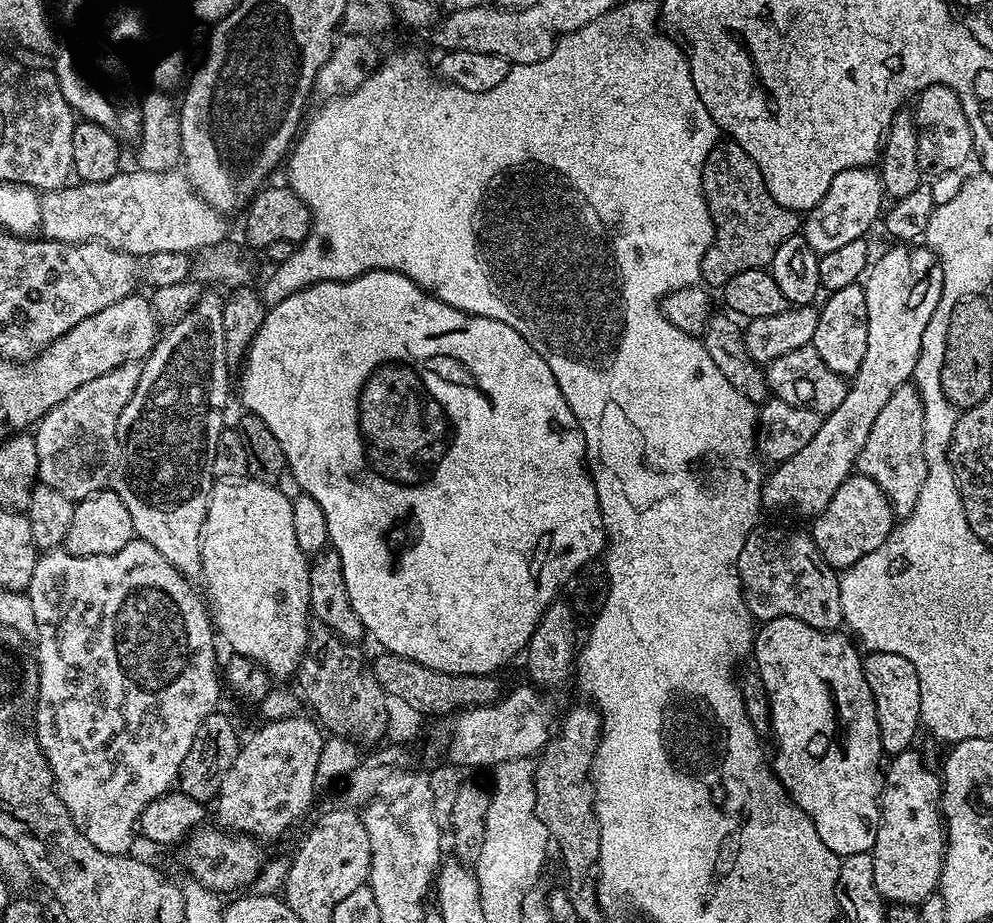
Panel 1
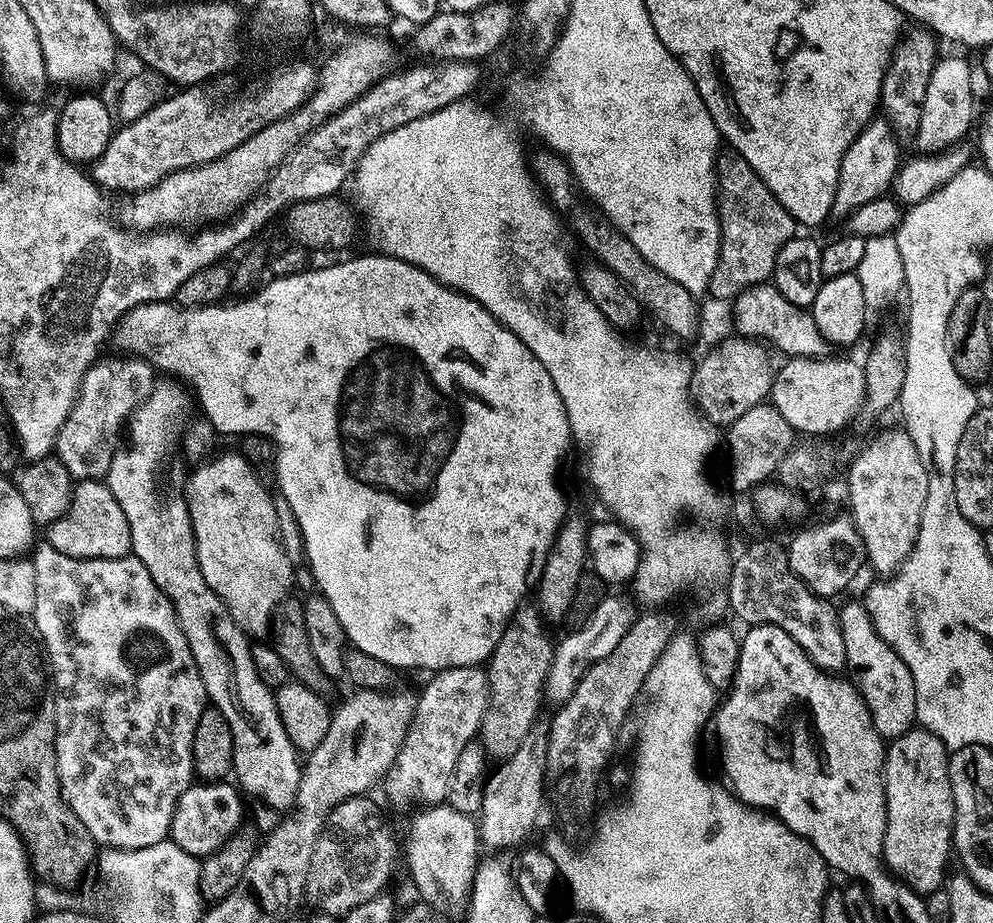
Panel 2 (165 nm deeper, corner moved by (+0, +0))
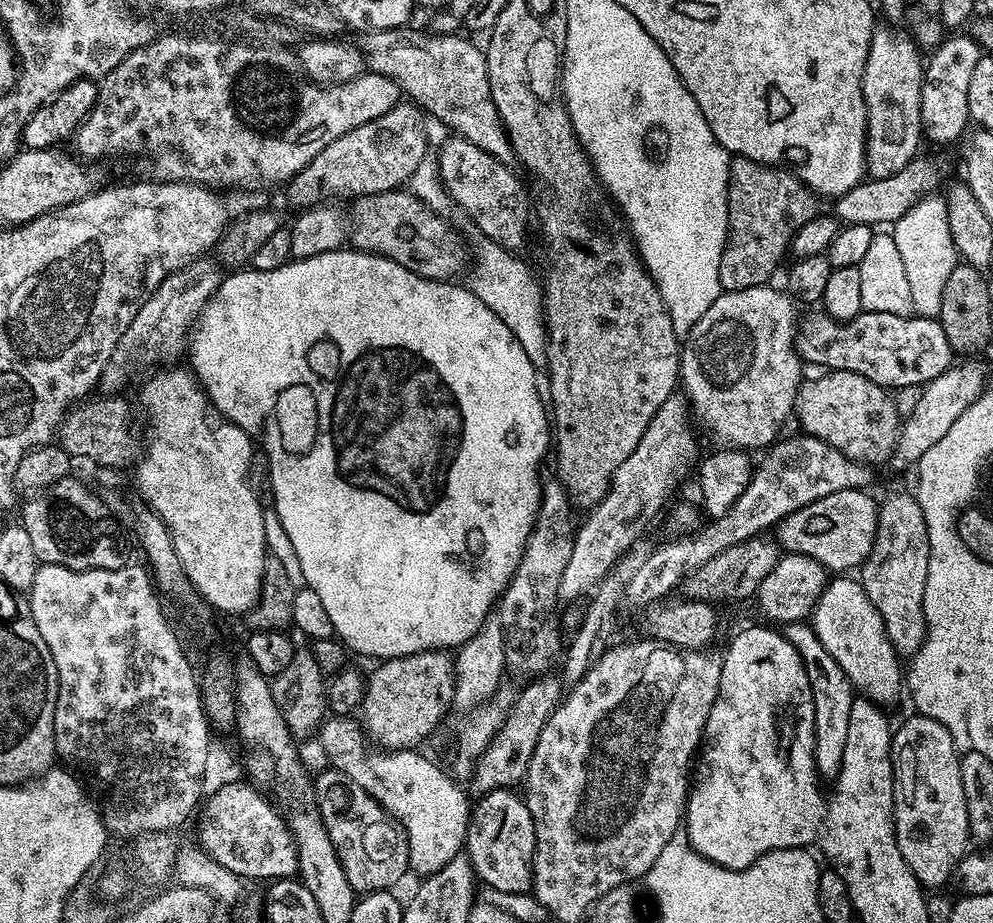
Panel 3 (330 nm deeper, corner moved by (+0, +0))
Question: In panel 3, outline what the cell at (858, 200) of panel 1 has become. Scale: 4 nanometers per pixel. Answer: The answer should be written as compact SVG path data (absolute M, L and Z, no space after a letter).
M895 26L883 27L872 29L862 78L862 94L868 111L866 172L871 179L886 179L898 174L918 156L922 141L920 111L926 64L921 49L917 48L907 32Z

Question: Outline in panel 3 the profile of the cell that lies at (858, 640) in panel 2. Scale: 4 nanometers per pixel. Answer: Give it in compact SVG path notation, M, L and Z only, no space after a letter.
M840 574L829 579L812 608L810 623L818 642L826 646L826 651L834 657L834 662L842 666L846 678L850 678L853 689L863 699L873 704L889 706L899 698L906 684L906 676L900 672L901 657L896 655L894 646L884 629L882 616L864 593L859 579L848 574Z

